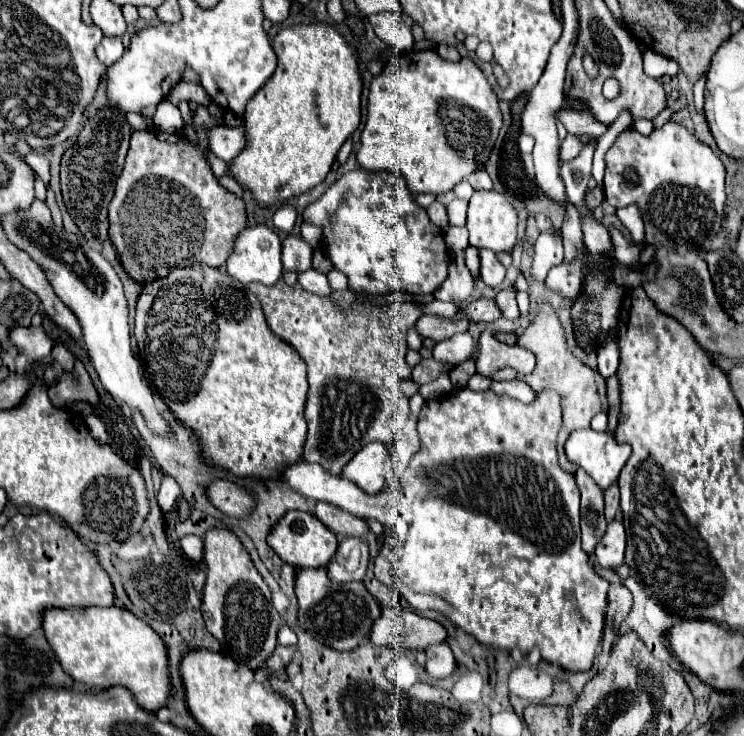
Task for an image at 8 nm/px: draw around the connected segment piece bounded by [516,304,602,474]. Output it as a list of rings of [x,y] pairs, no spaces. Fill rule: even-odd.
[[[540,304],[538,306],[538,314],[532,320],[532,324],[522,332],[522,336],[516,342],[520,348],[526,348],[530,352],[534,352],[536,356],[536,370],[530,376],[524,376],[524,382],[530,384],[530,388],[540,394],[542,388],[552,388],[560,394],[562,398],[562,412],[564,412],[564,426],[562,432],[558,436],[558,460],[560,466],[568,472],[574,474],[578,468],[566,460],[564,456],[564,442],[568,440],[568,436],[574,432],[574,428],[590,428],[590,420],[594,414],[602,412],[600,406],[600,398],[598,398],[598,390],[596,390],[596,382],[594,382],[594,372],[584,366],[576,356],[570,354],[568,346],[566,346],[566,338],[562,332],[562,326],[558,322],[558,314],[548,306],[548,304]]]

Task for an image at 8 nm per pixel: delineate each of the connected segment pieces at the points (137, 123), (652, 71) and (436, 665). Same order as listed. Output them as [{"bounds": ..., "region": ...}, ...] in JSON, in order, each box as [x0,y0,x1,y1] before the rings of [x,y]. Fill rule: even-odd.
[{"bounds":[126,114,152,132],"region":[[[128,114],[126,116],[132,132],[144,132],[144,130],[152,130],[152,118],[146,118],[142,114]]]},{"bounds":[643,50,678,78],"region":[[[646,50],[643,53],[643,68],[645,74],[652,76],[652,78],[676,76],[676,72],[678,72],[678,64],[674,60],[668,60],[661,54],[652,52],[652,50]]]},{"bounds":[426,642,456,678],"region":[[[442,642],[438,646],[430,646],[426,650],[426,658],[428,658],[426,670],[432,678],[446,678],[456,670],[456,660],[446,642]]]}]

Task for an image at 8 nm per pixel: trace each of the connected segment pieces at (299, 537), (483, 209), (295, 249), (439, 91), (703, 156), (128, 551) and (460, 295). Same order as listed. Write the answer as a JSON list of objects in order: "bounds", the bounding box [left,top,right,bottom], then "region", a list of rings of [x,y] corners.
[{"bounds":[268,510,338,568],"region":[[[292,510],[272,528],[268,546],[282,558],[282,562],[294,568],[324,568],[338,548],[338,538],[320,520],[316,520],[314,514]]]},{"bounds":[468,190,516,252],"region":[[[494,190],[474,192],[468,204],[470,246],[510,252],[516,246],[516,210]]]},{"bounds":[282,236,312,272],"region":[[[288,236],[282,242],[282,266],[286,272],[310,270],[312,248],[300,236]]]},{"bounds":[356,50,500,196],"region":[[[434,50],[408,52],[402,62],[384,68],[372,80],[368,120],[356,160],[370,172],[400,172],[414,196],[438,196],[484,168],[500,128],[498,98],[470,58],[448,62]]]},{"bounds":[604,122,724,252],"region":[[[666,122],[662,128],[654,128],[650,136],[642,136],[636,130],[624,132],[616,144],[606,154],[606,174],[604,174],[604,196],[606,202],[614,208],[624,208],[636,204],[644,228],[646,242],[672,248],[676,252],[692,252],[704,250],[712,236],[716,236],[722,228],[724,216],[724,164],[710,150],[710,146],[702,144],[692,132],[688,132],[678,122]]]},{"bounds":[116,533,153,560],"region":[[[136,533],[122,543],[116,555],[126,560],[144,558],[148,555],[153,543],[152,536],[144,538],[140,533]]]},{"bounds":[434,250,476,304],"region":[[[459,250],[454,252],[450,268],[448,268],[448,278],[440,286],[440,290],[434,292],[434,298],[442,302],[462,304],[462,302],[468,302],[468,298],[474,292],[474,286],[476,282],[466,267],[464,250]]]}]

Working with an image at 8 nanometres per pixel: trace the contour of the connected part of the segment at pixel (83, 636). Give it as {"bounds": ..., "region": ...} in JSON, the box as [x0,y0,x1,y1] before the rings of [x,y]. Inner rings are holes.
{"bounds":[42,608,168,712],"region":[[[46,608],[42,612],[42,632],[56,652],[60,666],[90,688],[124,686],[134,694],[136,704],[146,712],[156,712],[168,702],[168,658],[160,636],[126,608]]]}

